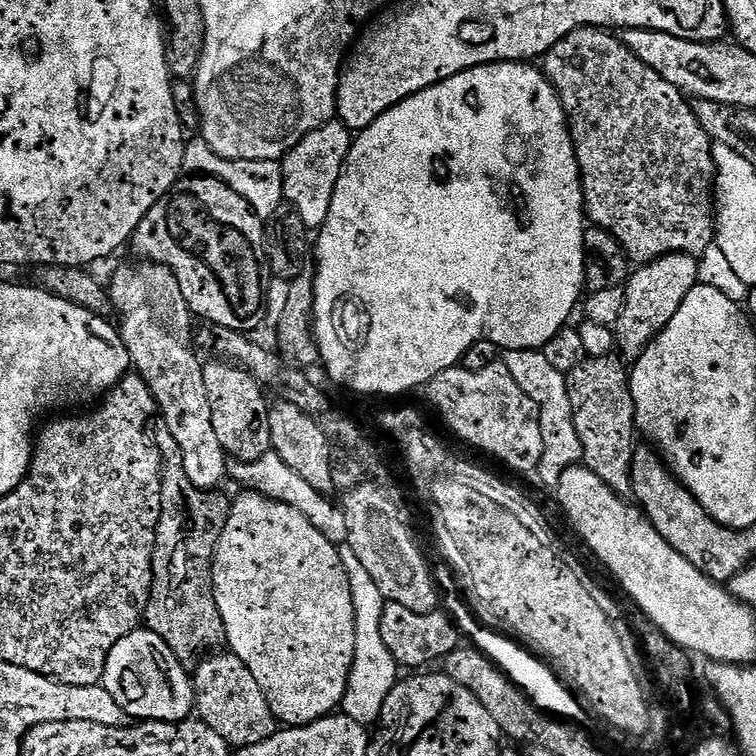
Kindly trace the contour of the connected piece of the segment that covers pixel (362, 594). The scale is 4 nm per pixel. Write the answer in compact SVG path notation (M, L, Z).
M352 556L350 562L345 563L344 569L354 598L356 633L354 634L354 662L346 686L342 712L343 715L354 718L354 722L372 726L379 721L382 706L390 690L396 685L398 665L394 654L386 650L386 642L382 642L382 614L386 601L384 595L378 590L374 578L370 578L370 570L362 566L362 558L357 556Z

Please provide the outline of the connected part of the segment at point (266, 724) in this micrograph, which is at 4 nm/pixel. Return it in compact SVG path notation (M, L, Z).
M225 652L222 656L214 656L218 654L212 654L209 656L212 656L208 659L206 659L196 670L194 670L193 675L193 688L195 690L196 694L196 712L199 716L199 719L203 720L205 724L208 724L211 729L214 729L216 733L222 734L224 738L226 738L229 747L235 748L235 749L241 749L241 748L249 748L252 745L257 745L259 742L264 742L266 738L270 738L274 735L275 732L278 730L278 721L276 717L274 716L273 712L270 710L269 703L266 702L266 696L261 689L260 686L256 683L253 676L249 672L249 668L241 662L240 659L238 659L237 656L233 655L231 652Z

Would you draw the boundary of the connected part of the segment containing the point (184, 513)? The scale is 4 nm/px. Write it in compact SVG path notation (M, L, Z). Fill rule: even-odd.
M157 417L152 424L152 433L155 438L156 445L160 451L160 458L162 461L162 467L160 469L160 521L156 527L156 546L152 551L152 593L148 599L148 605L144 611L143 623L146 625L147 631L158 634L168 646L173 650L176 657L179 658L183 664L190 664L200 652L206 648L212 648L208 650L214 650L214 648L225 643L226 640L226 626L222 622L222 614L218 610L216 605L216 599L214 598L214 586L212 585L212 559L216 553L216 547L218 542L222 538L222 530L226 526L228 521L228 509L230 507L229 497L223 496L223 491L209 490L206 488L199 488L194 486L194 482L190 482L190 478L186 478L186 470L184 469L184 459L182 458L182 450L179 449L178 442L174 439L174 434L171 433L170 428L166 425L163 417Z

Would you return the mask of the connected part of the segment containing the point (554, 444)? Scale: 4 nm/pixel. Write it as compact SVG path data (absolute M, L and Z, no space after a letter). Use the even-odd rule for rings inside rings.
M528 348L520 351L505 349L501 353L500 360L510 370L514 382L518 383L518 386L539 406L543 454L536 474L548 485L548 488L554 488L565 470L583 459L581 440L574 429L573 411L570 410L567 375L555 370L547 361L544 352L539 349Z

